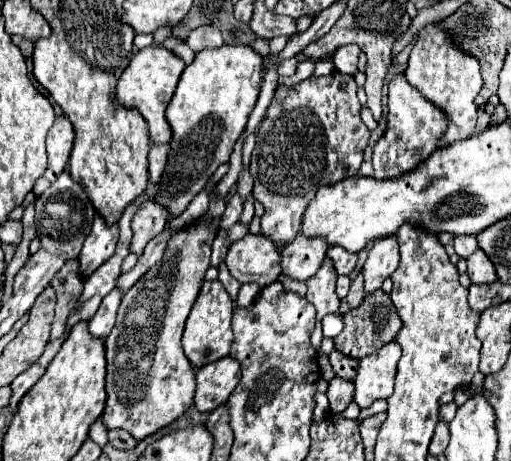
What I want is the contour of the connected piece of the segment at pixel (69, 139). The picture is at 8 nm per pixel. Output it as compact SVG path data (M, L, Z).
M60 117L54 121L48 137L46 137L46 151L48 151L48 169L46 173L36 181L34 193L42 195L46 187L50 187L56 177L66 169L70 151L74 145L74 129L66 117Z

